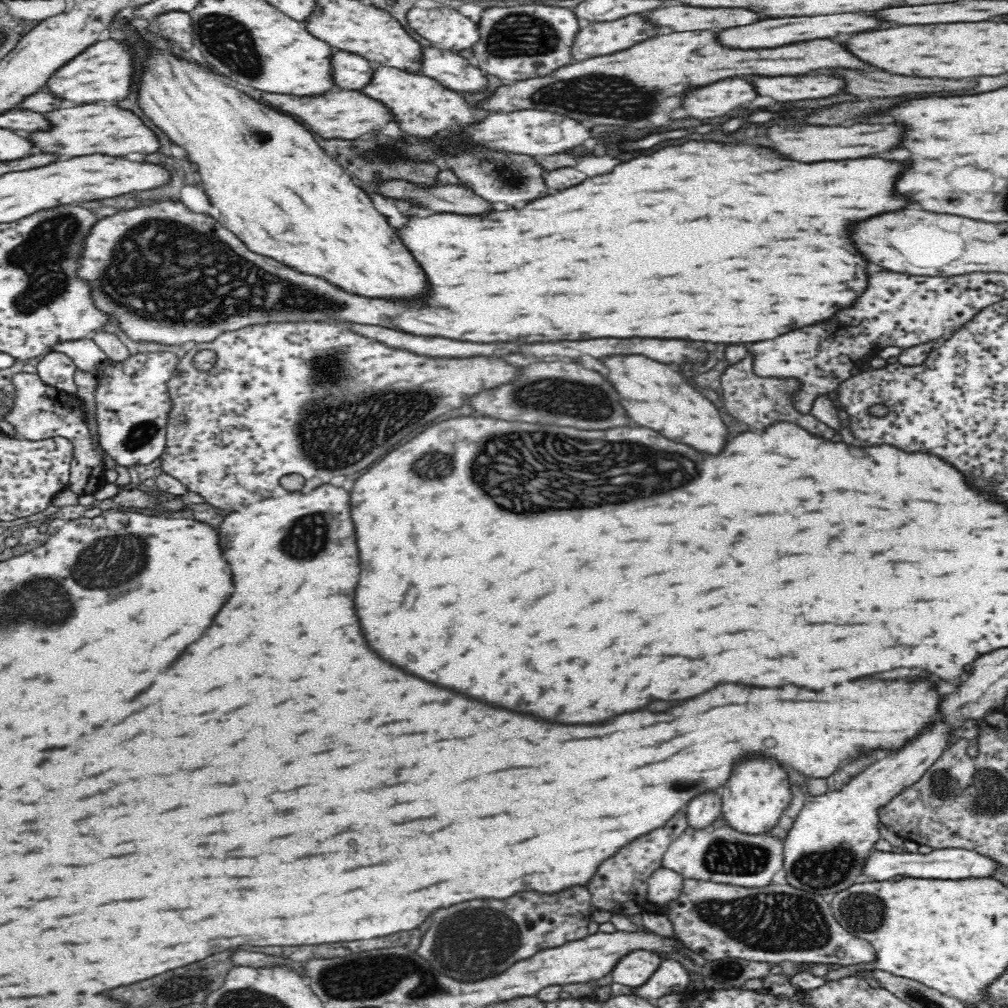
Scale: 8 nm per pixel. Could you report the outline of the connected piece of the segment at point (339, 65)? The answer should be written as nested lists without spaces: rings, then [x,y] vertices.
[[[334,52],[330,58],[332,82],[346,90],[360,90],[372,76],[370,62],[352,52]]]

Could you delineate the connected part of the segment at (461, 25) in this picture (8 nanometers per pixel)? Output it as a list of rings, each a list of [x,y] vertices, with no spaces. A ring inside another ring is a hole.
[[[450,6],[444,8],[410,8],[408,10],[408,26],[416,30],[424,40],[432,42],[432,46],[442,46],[442,50],[460,52],[464,48],[472,48],[478,40],[478,24]]]

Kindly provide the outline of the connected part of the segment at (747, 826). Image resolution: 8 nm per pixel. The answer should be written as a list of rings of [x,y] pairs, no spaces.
[[[750,754],[738,760],[732,770],[734,772],[728,776],[728,782],[724,782],[724,788],[718,788],[728,824],[744,834],[760,834],[772,830],[772,826],[778,824],[780,814],[788,808],[792,798],[788,772],[784,770],[784,766],[772,756]]]

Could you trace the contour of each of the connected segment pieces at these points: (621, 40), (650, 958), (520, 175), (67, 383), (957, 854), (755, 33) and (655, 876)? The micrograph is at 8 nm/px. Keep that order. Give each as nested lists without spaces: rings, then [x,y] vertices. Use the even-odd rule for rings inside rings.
[[[626,16],[614,22],[584,24],[572,42],[572,62],[584,62],[594,56],[610,56],[632,44],[654,36],[654,28],[640,16]]]
[[[648,950],[628,952],[628,956],[622,956],[614,964],[610,972],[612,984],[622,984],[628,988],[642,986],[650,976],[654,976],[660,964],[662,964],[662,958],[656,952],[648,952]]]
[[[474,148],[464,152],[460,158],[448,158],[446,164],[452,166],[452,170],[462,178],[466,186],[470,186],[478,196],[490,202],[506,202],[514,206],[516,202],[528,202],[552,192],[544,186],[540,178],[542,170],[528,156],[508,156]]]
[[[48,352],[48,356],[36,368],[38,368],[38,376],[44,380],[44,384],[60,390],[64,396],[78,394],[78,388],[74,384],[76,362],[68,354]]]
[[[942,848],[942,850],[934,850],[930,854],[910,854],[910,852],[900,852],[900,850],[892,850],[892,852],[874,850],[864,860],[862,874],[876,880],[876,882],[894,880],[896,876],[900,876],[900,878],[962,880],[966,876],[968,878],[990,878],[990,874],[996,866],[1000,866],[1000,864],[986,858],[986,856],[980,856],[978,852],[970,852],[970,850],[962,850],[962,848]]]
[[[836,14],[836,16],[800,16],[800,18],[764,18],[752,22],[748,26],[736,26],[728,30],[720,30],[716,34],[718,44],[724,48],[734,50],[748,50],[748,48],[778,48],[784,44],[816,40],[816,38],[832,38],[838,34],[854,34],[860,30],[872,30],[878,26],[878,20],[872,16],[862,14]]]
[[[660,866],[648,878],[650,908],[658,908],[658,904],[668,904],[668,900],[676,900],[676,896],[680,896],[682,888],[684,888],[684,876],[670,868]]]

